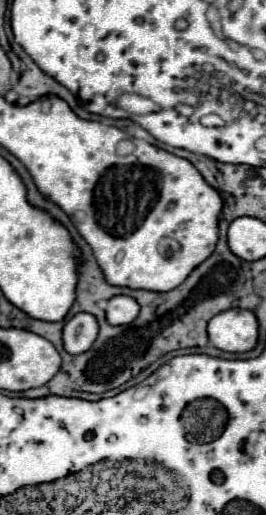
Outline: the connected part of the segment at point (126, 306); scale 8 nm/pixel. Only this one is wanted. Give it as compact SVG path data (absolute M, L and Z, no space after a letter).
M117 295L117 297L109 299L105 313L107 313L109 325L127 325L139 315L139 305L137 305L137 301L133 301L133 297Z

